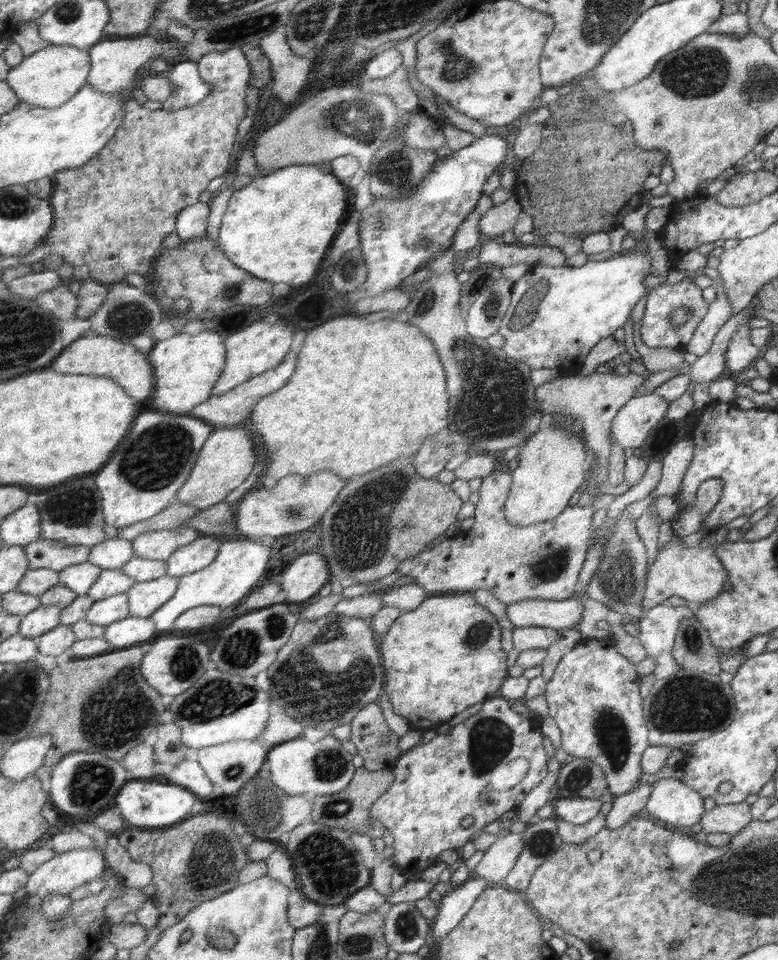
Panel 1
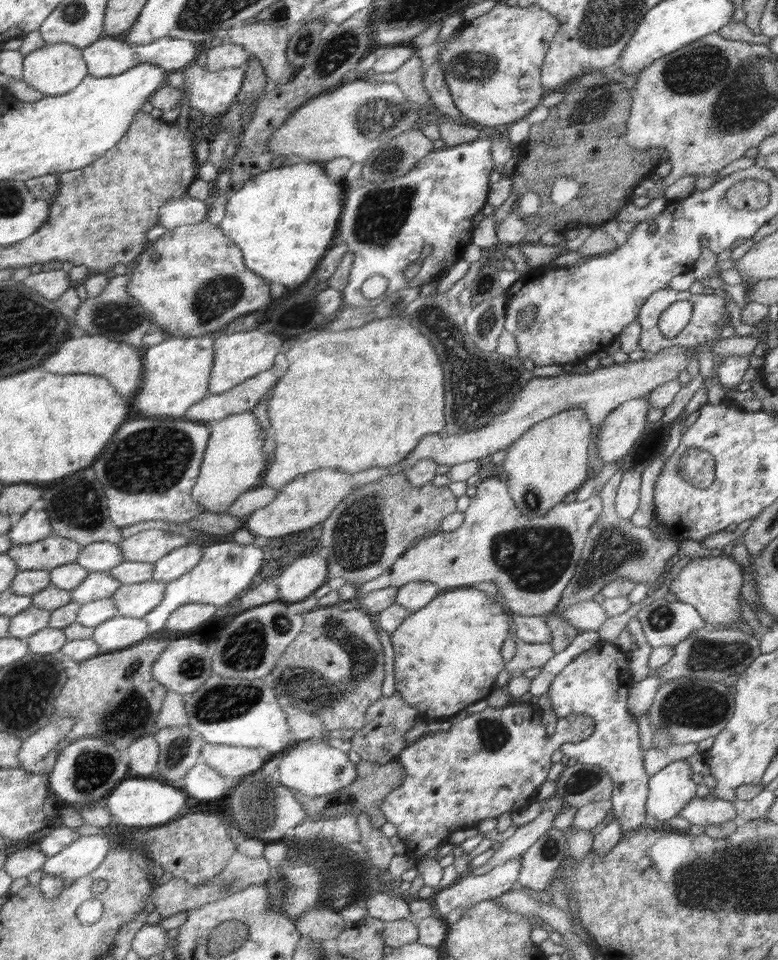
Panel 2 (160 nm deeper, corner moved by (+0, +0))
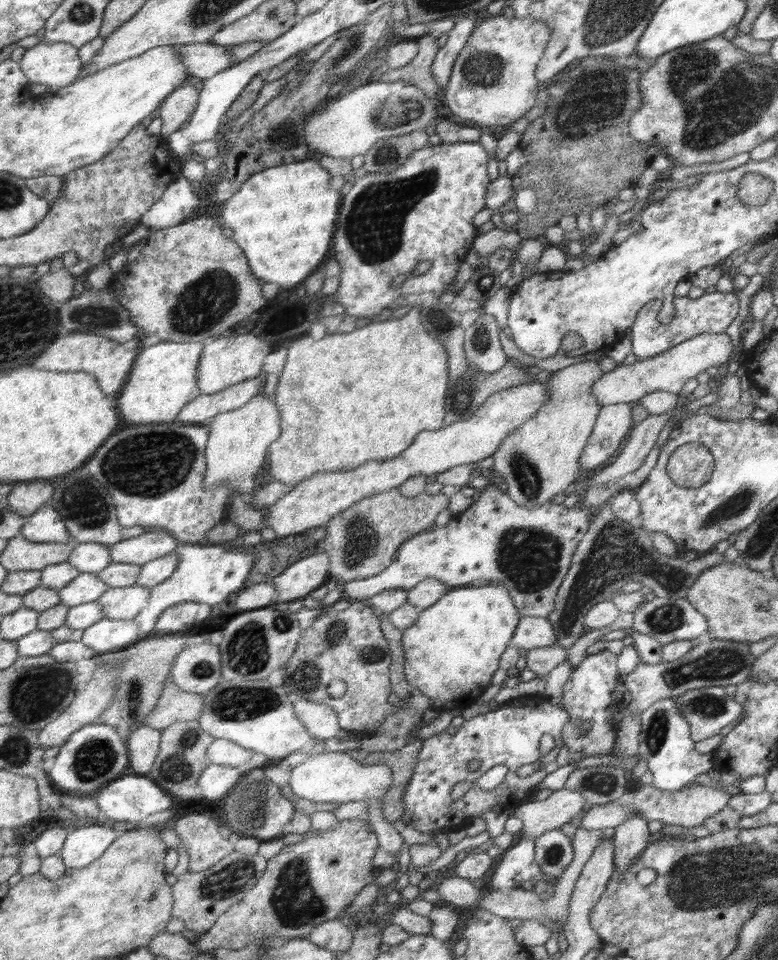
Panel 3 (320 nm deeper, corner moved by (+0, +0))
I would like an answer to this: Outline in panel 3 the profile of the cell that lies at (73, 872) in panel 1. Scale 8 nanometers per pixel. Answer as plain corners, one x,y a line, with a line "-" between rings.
86,822
70,826
68,837
58,853
66,868
85,868
98,860
114,843
115,829
108,828
107,822
104,824
106,826
96,826
94,822

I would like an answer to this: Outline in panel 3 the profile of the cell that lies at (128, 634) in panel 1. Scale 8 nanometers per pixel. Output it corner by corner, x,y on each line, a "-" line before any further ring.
102,618
83,630
81,641
97,655
126,649
140,641
141,634
134,620

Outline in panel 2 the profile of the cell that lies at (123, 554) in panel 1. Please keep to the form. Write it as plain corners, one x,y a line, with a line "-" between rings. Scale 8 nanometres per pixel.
108,541
88,544
76,559
76,562
90,573
109,571
122,561
124,560
119,545

